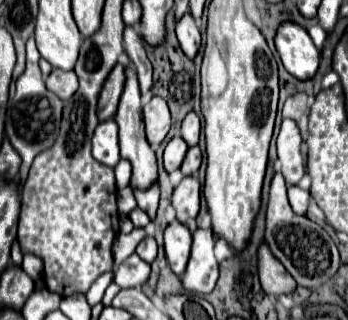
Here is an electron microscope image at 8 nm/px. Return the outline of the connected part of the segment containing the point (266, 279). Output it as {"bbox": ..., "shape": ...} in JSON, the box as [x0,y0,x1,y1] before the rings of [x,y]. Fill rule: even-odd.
{"bbox":[257,242,297,298],"shape":[[[263,242],[257,248],[257,270],[259,270],[259,282],[261,288],[271,296],[277,298],[279,294],[293,292],[297,282],[287,274],[285,266],[271,254],[267,242]]]}

